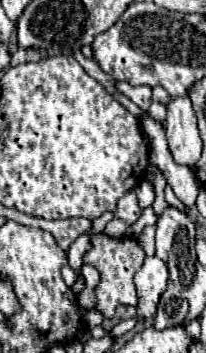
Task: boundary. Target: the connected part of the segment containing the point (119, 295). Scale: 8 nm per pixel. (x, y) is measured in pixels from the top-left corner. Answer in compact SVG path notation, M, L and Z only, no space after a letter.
M104 232L90 234L90 250L84 254L84 264L90 264L100 272L100 284L94 290L94 298L96 298L94 310L102 312L104 318L114 318L116 306L136 306L138 304L134 274L140 270L144 258L146 258L144 250L140 248L138 240L132 236L110 238Z

